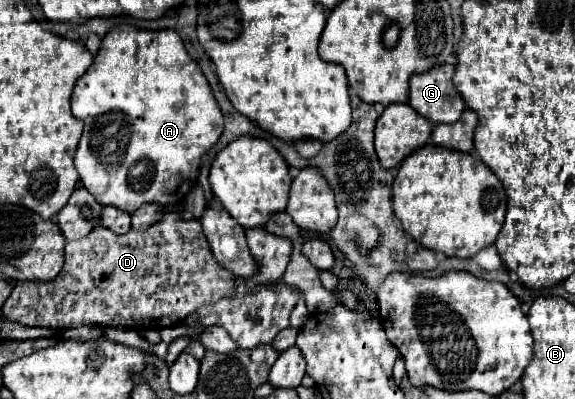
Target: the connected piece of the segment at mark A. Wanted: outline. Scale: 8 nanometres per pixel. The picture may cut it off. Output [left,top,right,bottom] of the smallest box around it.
[71,25,223,213]

